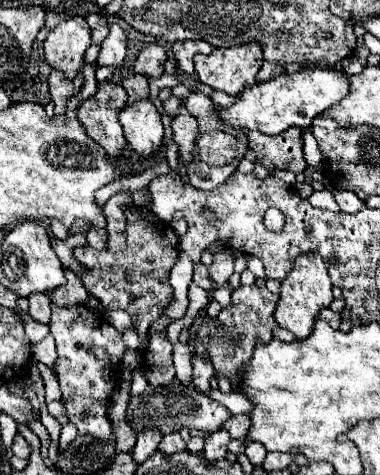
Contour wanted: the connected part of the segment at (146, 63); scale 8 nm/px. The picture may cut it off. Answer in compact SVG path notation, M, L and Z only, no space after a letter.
M150 44L144 50L140 50L134 72L150 76L150 78L160 78L164 74L164 62L166 62L166 50L158 44Z

